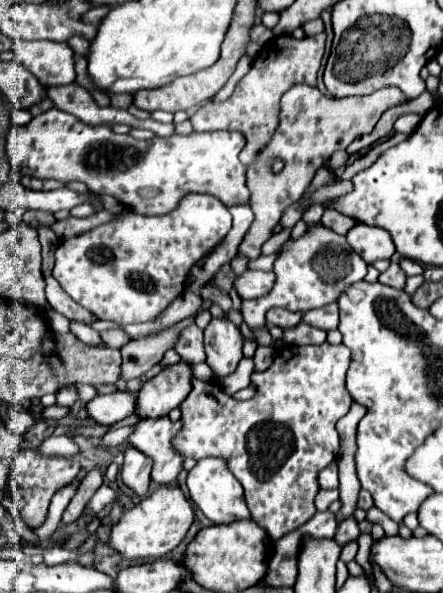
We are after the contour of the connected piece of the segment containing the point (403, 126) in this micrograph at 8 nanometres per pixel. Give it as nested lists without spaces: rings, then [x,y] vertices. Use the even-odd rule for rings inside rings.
[[[400,116],[396,120],[396,124],[394,124],[394,130],[396,132],[402,132],[402,134],[412,134],[416,130],[418,122],[420,122],[418,116]]]

